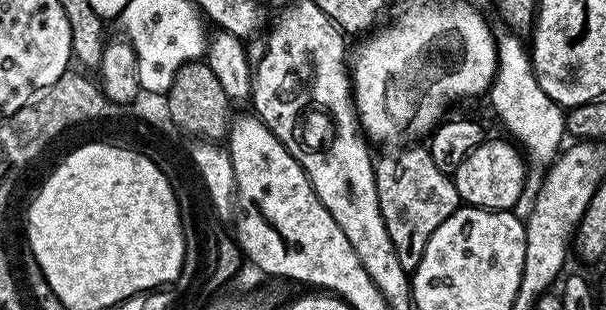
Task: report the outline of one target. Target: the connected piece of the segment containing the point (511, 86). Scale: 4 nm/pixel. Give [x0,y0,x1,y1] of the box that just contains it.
[487,28,566,219]

